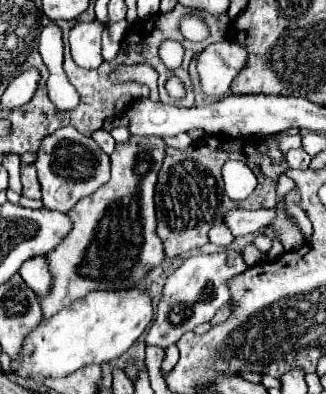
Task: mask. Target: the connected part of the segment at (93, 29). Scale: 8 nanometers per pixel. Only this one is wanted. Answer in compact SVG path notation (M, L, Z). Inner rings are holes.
M77 22L69 32L71 56L81 68L99 68L103 62L101 56L101 30L103 24L93 22Z

